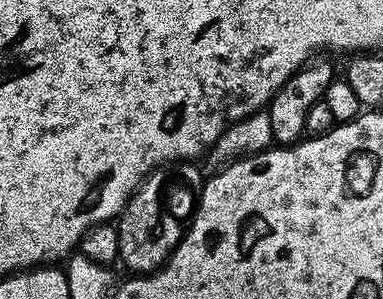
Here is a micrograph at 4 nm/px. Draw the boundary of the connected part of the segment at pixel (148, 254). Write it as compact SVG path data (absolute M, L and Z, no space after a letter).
M168 169L151 171L140 183L128 203L121 209L114 226L118 233L119 262L129 267L129 272L146 275L157 271L168 260L170 253L180 243L185 228L165 208L165 199L174 184Z

